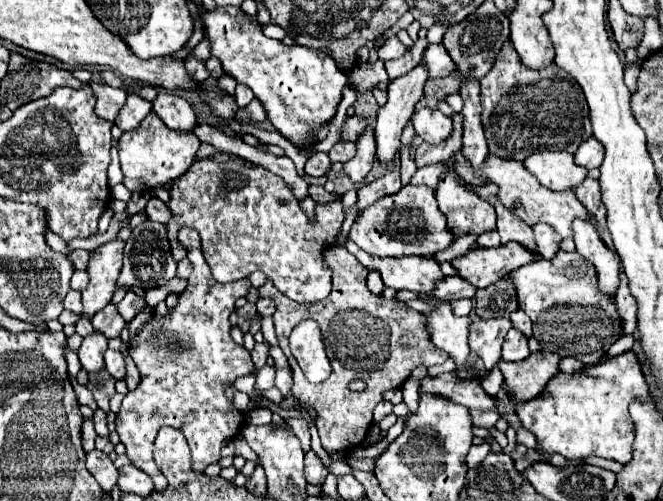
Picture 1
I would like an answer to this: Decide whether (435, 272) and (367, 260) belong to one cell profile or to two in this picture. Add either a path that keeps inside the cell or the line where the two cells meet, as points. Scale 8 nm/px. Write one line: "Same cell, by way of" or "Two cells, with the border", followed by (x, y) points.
Same cell, by way of (411, 274), (385, 263)

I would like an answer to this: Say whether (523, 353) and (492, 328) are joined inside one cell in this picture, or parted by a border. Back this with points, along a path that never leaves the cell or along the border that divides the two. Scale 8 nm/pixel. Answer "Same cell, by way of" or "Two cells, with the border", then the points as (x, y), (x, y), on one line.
Two cells, with the border (502, 360), (502, 346), (505, 337), (507, 336), (507, 333), (512, 328)

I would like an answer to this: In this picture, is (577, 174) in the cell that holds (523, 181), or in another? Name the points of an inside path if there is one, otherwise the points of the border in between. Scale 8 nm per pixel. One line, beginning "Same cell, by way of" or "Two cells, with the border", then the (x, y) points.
Two cells, with the border (523, 162), (524, 170), (530, 171), (543, 187), (558, 192), (565, 189), (574, 190)

